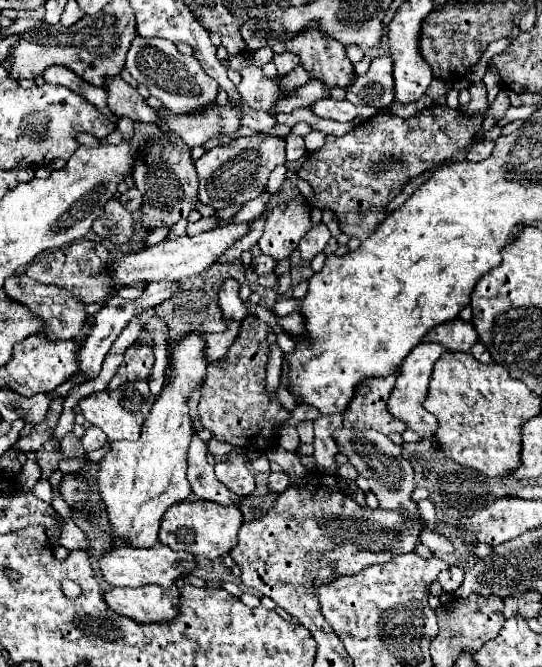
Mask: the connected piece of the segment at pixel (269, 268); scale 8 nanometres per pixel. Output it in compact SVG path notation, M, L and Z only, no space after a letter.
M260 255L252 261L252 267L258 275L264 275L264 273L274 273L274 267L276 267L276 259L274 257L268 257L268 255Z

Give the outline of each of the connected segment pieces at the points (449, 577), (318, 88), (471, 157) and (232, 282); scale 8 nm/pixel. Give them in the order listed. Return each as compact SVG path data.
M448 567L448 569L444 569L444 571L438 575L438 583L440 583L442 589L448 591L448 593L456 591L456 589L460 587L462 579L464 579L464 571L458 569L458 567Z
M308 81L304 87L298 87L294 97L282 99L276 105L276 113L290 113L296 107L310 107L318 99L324 99L330 93L328 85L320 85L320 81Z
M484 139L480 143L476 143L470 151L468 151L468 161L482 161L486 157L490 157L494 149L494 141L492 139Z
M228 277L228 279L224 279L224 283L218 291L218 305L224 313L224 319L232 317L236 321L242 321L246 317L246 307L242 303L242 299L238 297L238 287L240 287L240 283L236 279Z

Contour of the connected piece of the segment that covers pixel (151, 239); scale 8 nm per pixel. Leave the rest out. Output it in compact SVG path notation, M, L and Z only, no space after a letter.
M159 227L154 229L142 242L143 247L153 246L164 240L169 234L171 227Z

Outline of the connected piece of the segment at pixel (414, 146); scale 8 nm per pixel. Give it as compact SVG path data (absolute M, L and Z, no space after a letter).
M432 105L408 119L378 113L356 125L344 137L328 135L324 147L314 151L300 167L298 177L312 185L316 207L326 207L336 213L342 233L366 239L384 221L386 205L404 185L460 149L466 149L482 121L482 115L466 115L448 105Z

